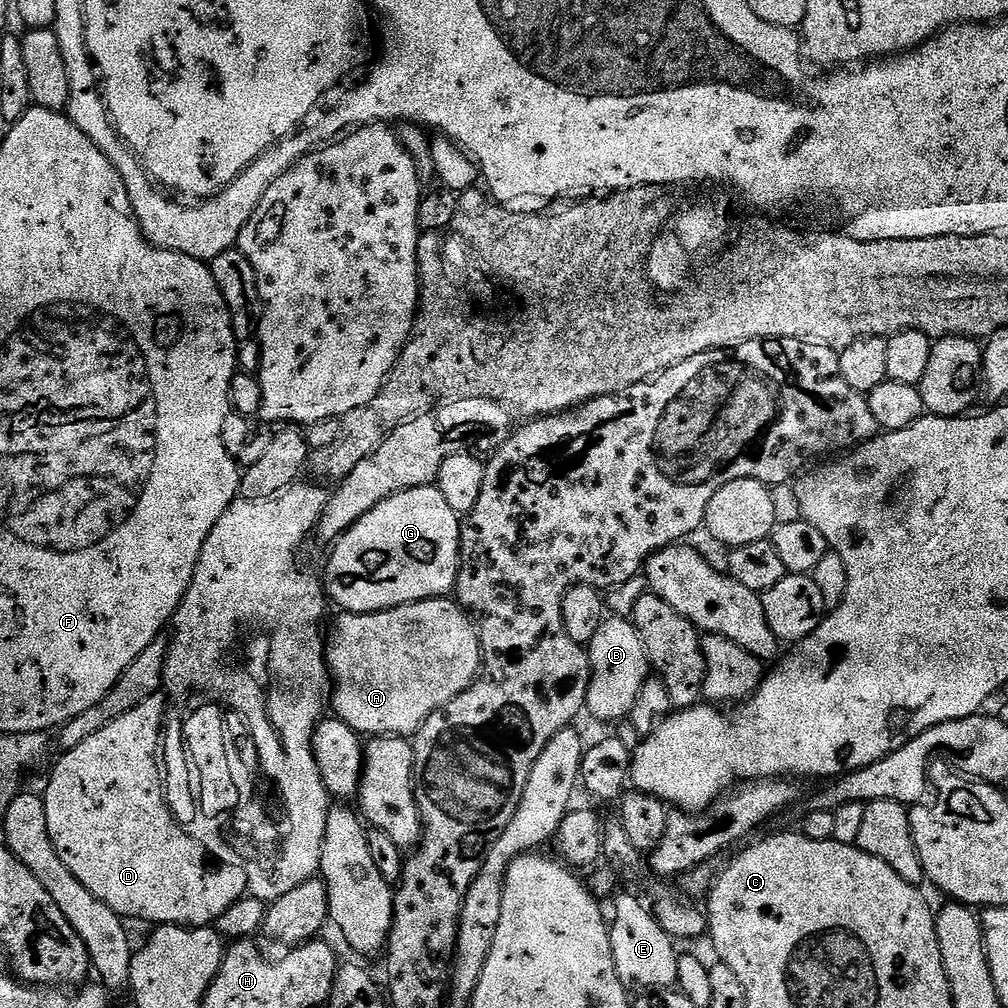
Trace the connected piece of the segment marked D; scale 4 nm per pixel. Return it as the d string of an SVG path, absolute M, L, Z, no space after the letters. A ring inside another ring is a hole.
M160 694L146 698L146 702L142 702L142 706L130 710L130 714L122 714L122 718L110 722L110 726L106 726L106 730L94 734L94 738L86 738L86 742L82 742L82 746L69 748L63 753L64 757L57 762L56 769L53 770L52 777L48 780L48 789L43 789L42 792L46 806L46 826L50 830L54 850L58 850L58 858L62 858L62 862L66 862L70 874L74 874L74 878L78 878L78 882L82 882L82 886L86 886L86 890L90 890L90 894L94 894L102 902L106 902L106 906L110 906L110 910L114 910L121 918L127 918L129 921L131 921L130 919L145 920L146 923L152 924L151 926L206 928L215 925L220 916L226 914L226 910L230 910L230 906L237 904L247 893L247 874L239 867L208 868L207 862L204 861L206 848L199 844L195 835L187 836L184 833L187 831L177 824L176 819L170 814L168 803L164 797L162 764L158 759L162 752L160 731L164 728L163 699L165 700L165 697Z

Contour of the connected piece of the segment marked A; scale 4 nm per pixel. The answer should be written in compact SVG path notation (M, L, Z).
M441 598L438 600L419 600L413 604L403 604L397 608L388 608L384 612L365 612L363 614L340 614L340 617L336 620L336 625L332 628L332 640L330 636L330 643L326 648L326 659L328 662L328 670L330 673L331 683L334 685L334 712L336 708L335 715L342 722L346 722L346 726L350 726L356 732L359 732L361 737L364 738L383 738L385 736L394 736L397 738L412 738L415 737L416 733L419 732L420 728L423 727L425 722L427 722L435 712L442 711L448 705L451 705L453 702L459 701L460 696L464 692L467 692L473 684L476 683L478 677L482 672L482 649L480 647L480 634L479 631L469 613L465 612L459 604L456 603L455 599L452 598Z

